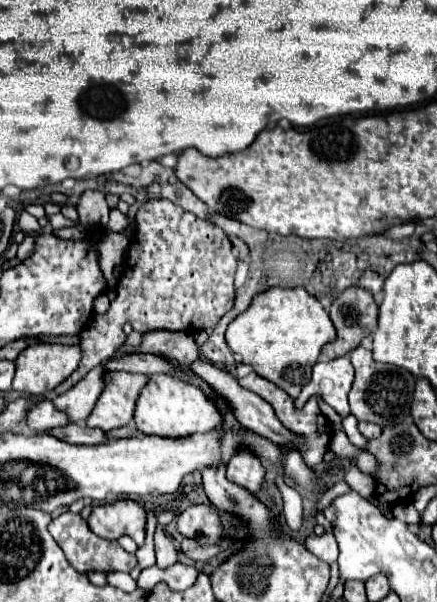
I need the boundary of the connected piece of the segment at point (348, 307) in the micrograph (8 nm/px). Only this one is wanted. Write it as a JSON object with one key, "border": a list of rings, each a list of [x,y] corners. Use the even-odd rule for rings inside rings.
{"border":[[[347,288],[341,292],[329,310],[337,340],[323,346],[321,360],[345,356],[357,348],[377,326],[377,308],[373,294],[365,292],[365,288]]]}

